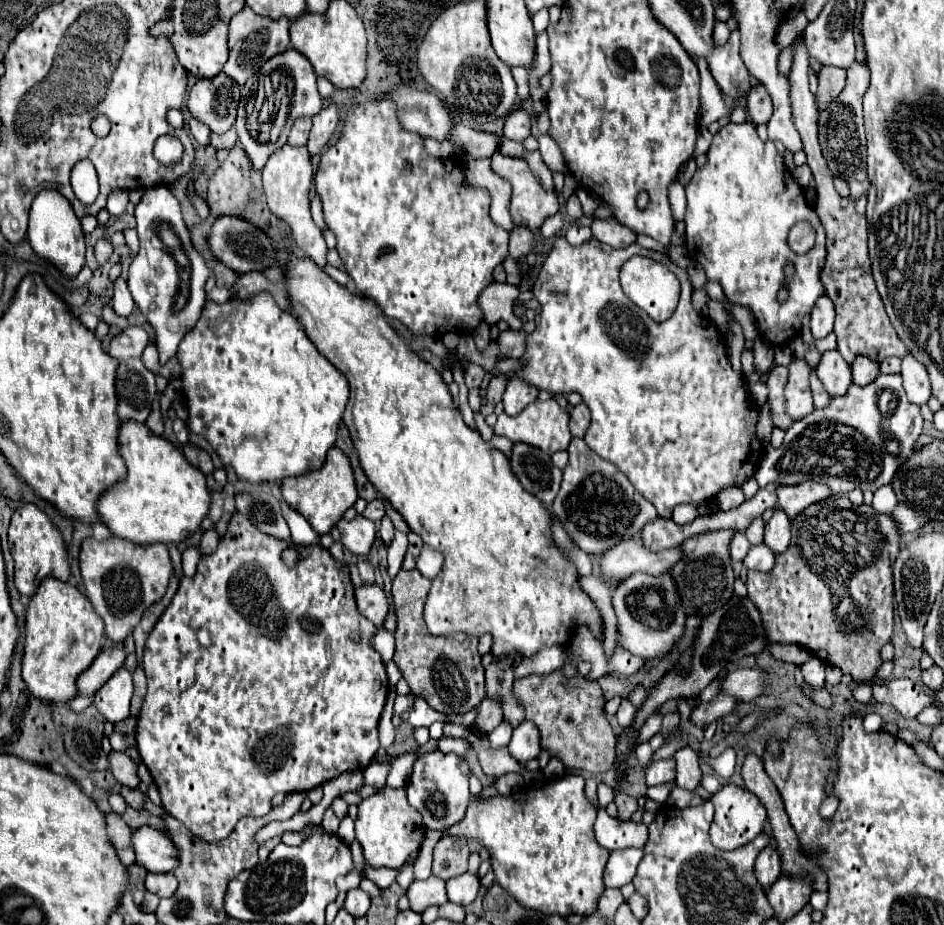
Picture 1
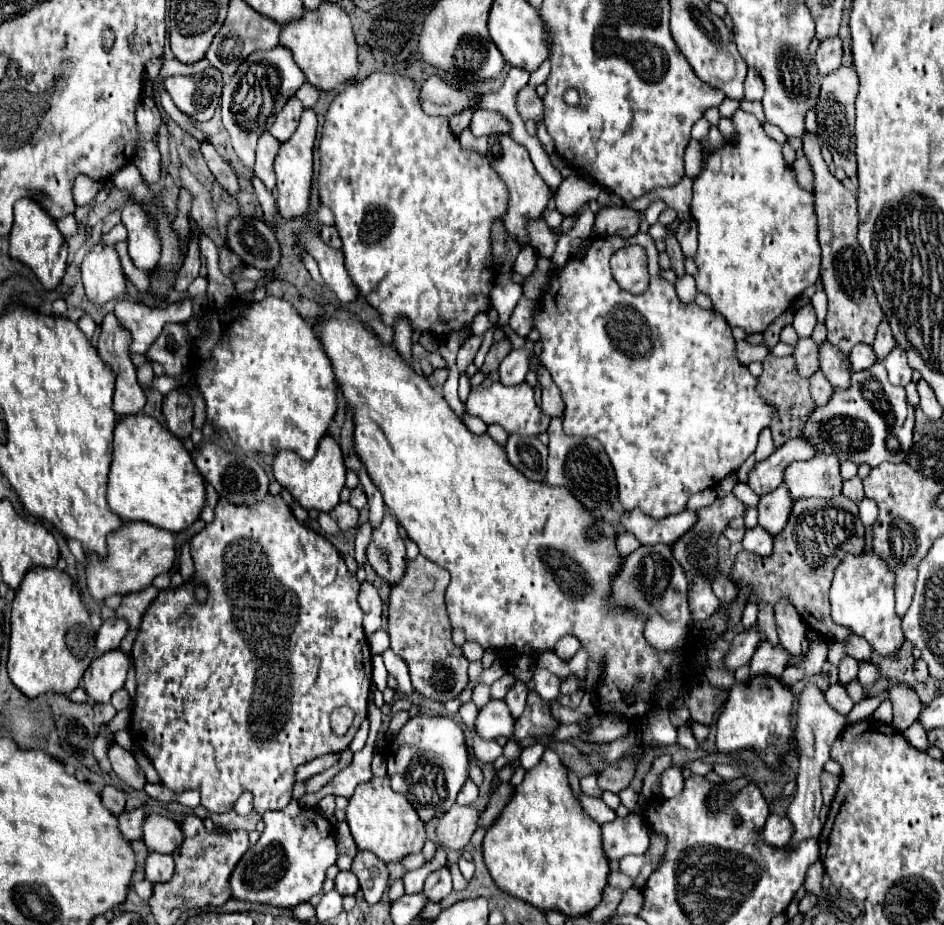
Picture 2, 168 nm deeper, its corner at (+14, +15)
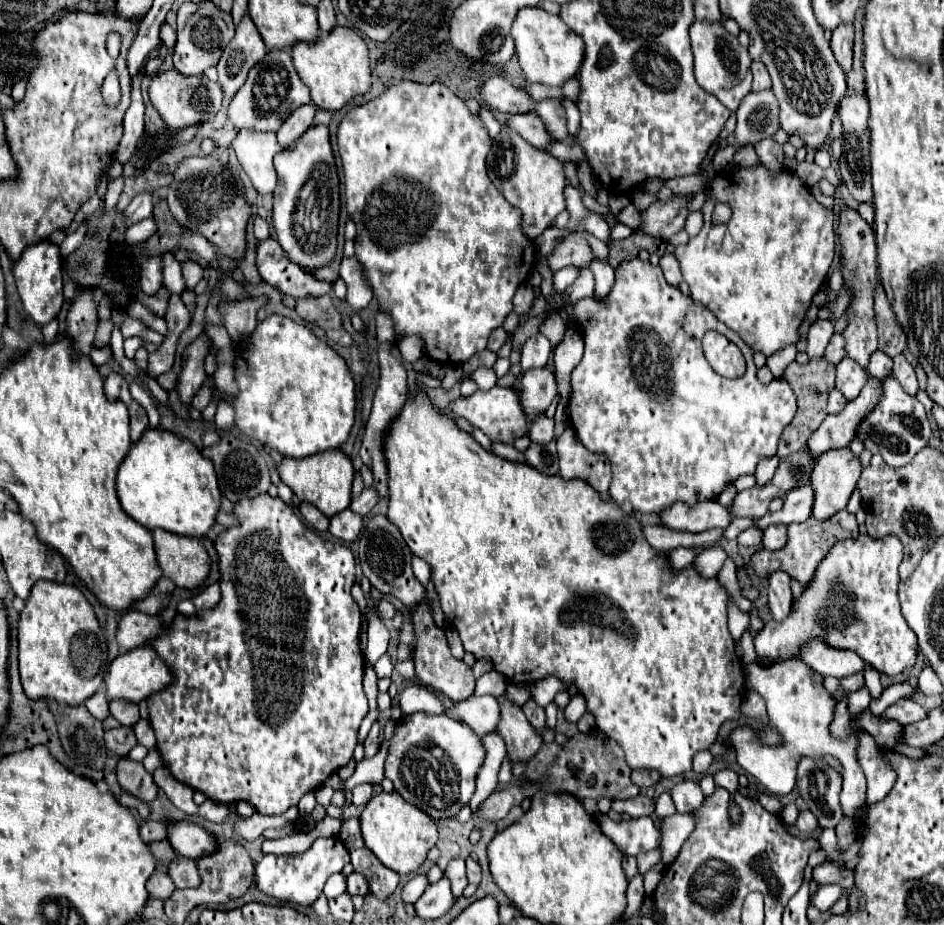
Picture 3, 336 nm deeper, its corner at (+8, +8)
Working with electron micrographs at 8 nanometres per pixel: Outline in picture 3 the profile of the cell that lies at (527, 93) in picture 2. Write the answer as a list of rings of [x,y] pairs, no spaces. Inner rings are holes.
[[[542,99],[536,105],[536,113],[542,119],[548,135],[552,139],[564,141],[568,137],[568,129],[566,129],[566,113],[560,105],[558,99]]]

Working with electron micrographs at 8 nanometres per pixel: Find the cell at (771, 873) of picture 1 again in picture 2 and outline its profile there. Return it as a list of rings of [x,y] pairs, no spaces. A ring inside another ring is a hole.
[[[770,814],[764,828],[764,840],[772,846],[786,846],[792,840],[792,822],[788,822],[788,816]]]

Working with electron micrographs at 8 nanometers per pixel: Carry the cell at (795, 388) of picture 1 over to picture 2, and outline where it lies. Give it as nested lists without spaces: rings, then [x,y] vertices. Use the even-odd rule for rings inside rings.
[[[812,338],[798,340],[796,350],[794,350],[794,358],[796,358],[796,368],[798,368],[800,376],[810,378],[820,368],[818,348],[820,348],[820,344],[816,344]]]

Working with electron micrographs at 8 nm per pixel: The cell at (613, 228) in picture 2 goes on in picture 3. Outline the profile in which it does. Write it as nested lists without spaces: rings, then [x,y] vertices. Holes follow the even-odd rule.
[[[674,197],[672,201],[654,201],[646,211],[642,211],[642,225],[636,229],[640,233],[652,235],[656,239],[670,241],[678,231],[682,231],[686,221],[686,201],[690,197]]]

